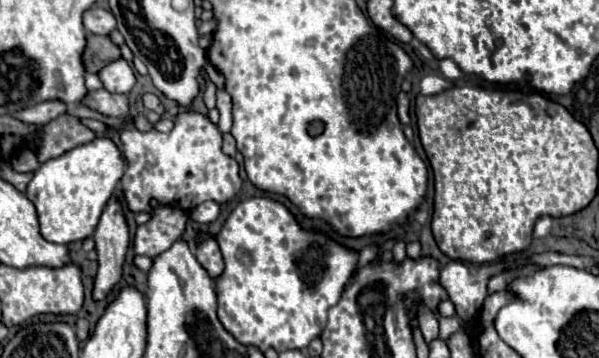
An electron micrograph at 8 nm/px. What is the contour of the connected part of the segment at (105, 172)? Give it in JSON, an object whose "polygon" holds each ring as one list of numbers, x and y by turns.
{"polygon":[[95,139,57,159,45,161,27,185,27,199,35,205,43,239,59,245,83,241,93,235,99,215,123,177,123,159,111,139]]}

